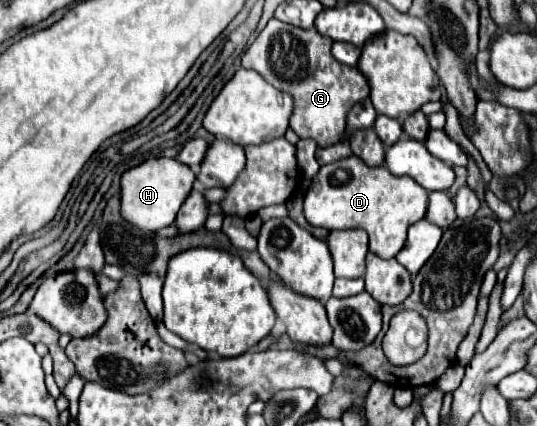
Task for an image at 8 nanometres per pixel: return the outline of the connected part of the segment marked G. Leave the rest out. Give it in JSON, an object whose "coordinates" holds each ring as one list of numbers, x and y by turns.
{"coordinates":[[270,19,264,31,242,55,242,67,258,71,270,85,290,93,294,101,290,129,300,139,314,139,318,147,334,145,344,135,346,113,370,93,366,77,356,69,338,63,330,53,330,37,322,37,314,27,300,29,278,19]]}

